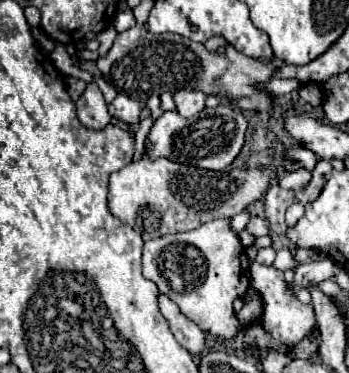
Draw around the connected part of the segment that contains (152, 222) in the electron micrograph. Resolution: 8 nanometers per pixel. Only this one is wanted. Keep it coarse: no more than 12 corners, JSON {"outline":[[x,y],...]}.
{"outline":[[142,155],[108,209],[148,241],[232,219],[274,171]]}

